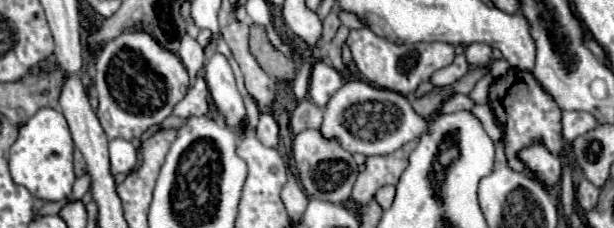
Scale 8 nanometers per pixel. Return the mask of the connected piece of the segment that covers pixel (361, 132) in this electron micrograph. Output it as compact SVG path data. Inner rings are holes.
M346 81L334 97L326 103L324 119L320 125L320 133L326 139L338 141L350 153L362 155L390 155L400 149L404 143L422 137L430 127L430 119L418 115L408 99L390 89L372 87L366 81Z

